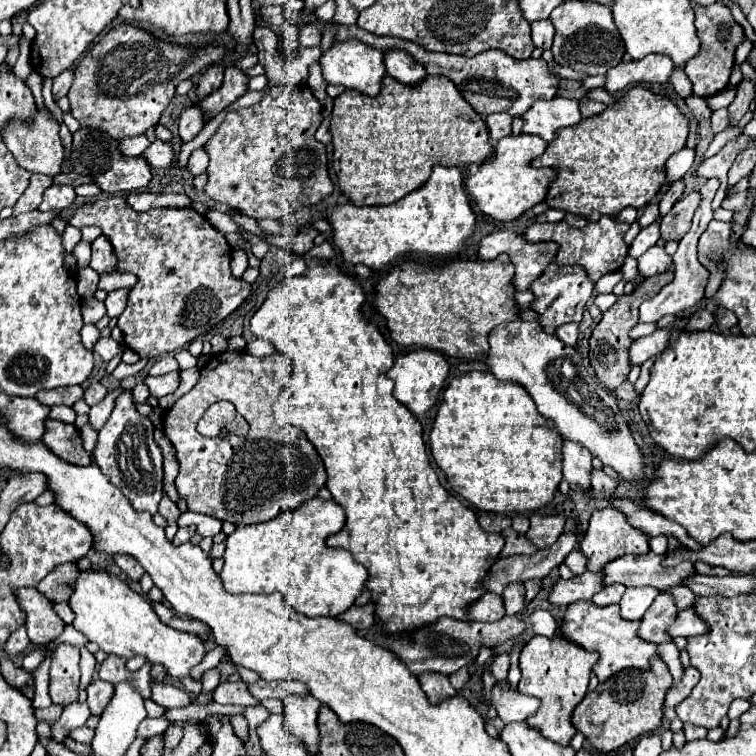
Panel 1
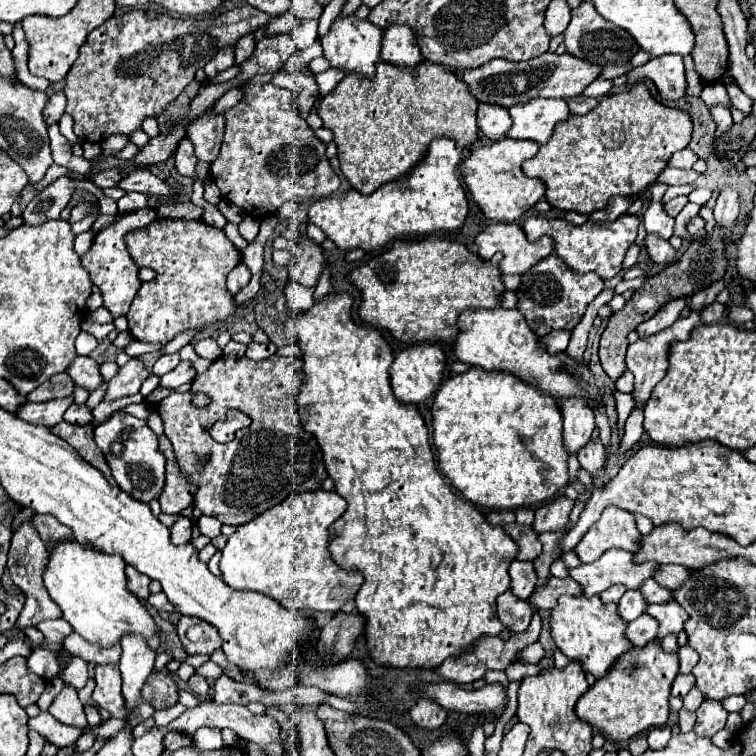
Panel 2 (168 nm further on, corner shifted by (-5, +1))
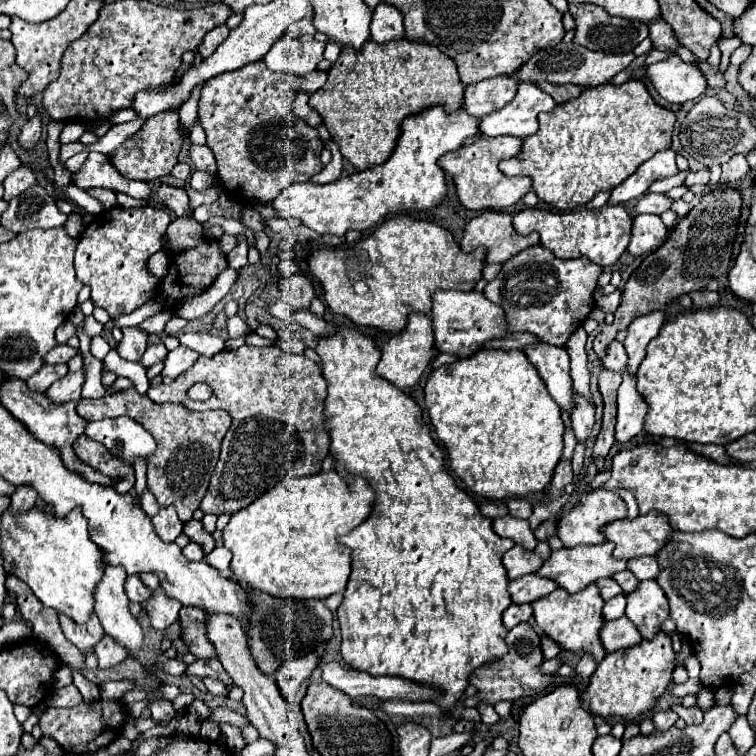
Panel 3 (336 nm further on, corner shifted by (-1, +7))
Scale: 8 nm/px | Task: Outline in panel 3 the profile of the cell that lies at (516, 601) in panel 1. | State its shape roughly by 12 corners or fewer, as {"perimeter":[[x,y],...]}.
{"perimeter":[[519,545],[503,555],[511,581],[535,573],[543,563]]}

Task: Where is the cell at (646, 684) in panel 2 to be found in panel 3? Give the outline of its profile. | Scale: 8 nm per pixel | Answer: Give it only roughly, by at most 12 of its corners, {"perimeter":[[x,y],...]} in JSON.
{"perimeter":[[671,635],[607,653],[591,713],[639,721],[671,683]]}

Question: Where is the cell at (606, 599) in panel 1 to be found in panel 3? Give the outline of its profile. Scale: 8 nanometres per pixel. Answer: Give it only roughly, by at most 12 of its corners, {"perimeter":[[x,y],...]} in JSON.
{"perimeter":[[599,579],[597,587],[605,601],[623,593],[613,579]]}

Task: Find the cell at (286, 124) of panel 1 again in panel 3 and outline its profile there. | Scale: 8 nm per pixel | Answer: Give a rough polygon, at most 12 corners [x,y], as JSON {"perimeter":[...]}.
{"perimeter":[[257,61],[203,85],[197,113],[231,199],[269,203],[323,169],[297,78]]}

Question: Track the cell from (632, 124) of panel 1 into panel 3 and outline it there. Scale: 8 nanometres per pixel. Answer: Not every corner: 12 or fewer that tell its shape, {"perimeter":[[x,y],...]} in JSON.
{"perimeter":[[643,81],[583,89],[501,161],[557,211],[669,149]]}

